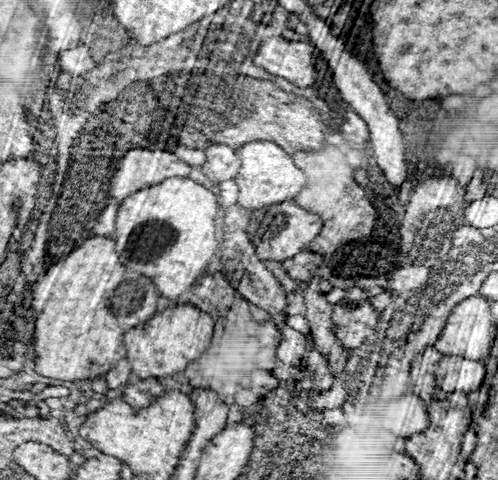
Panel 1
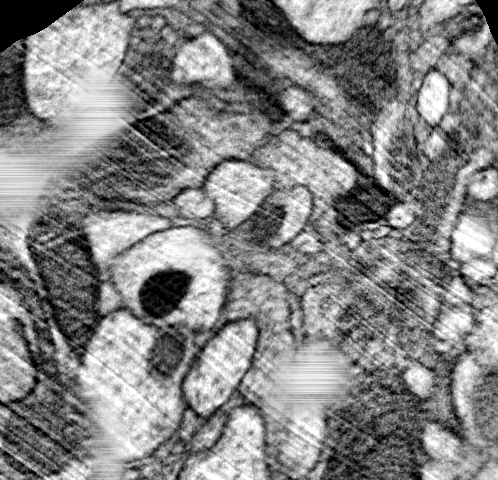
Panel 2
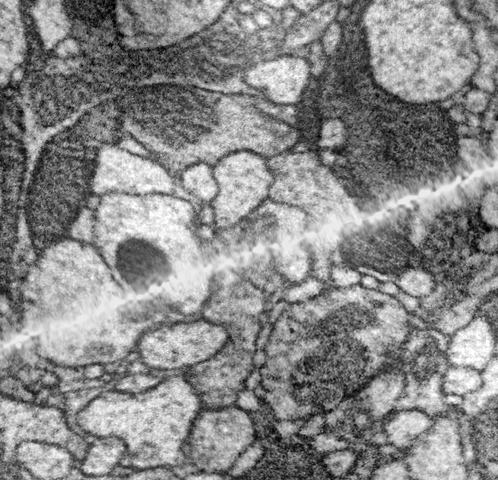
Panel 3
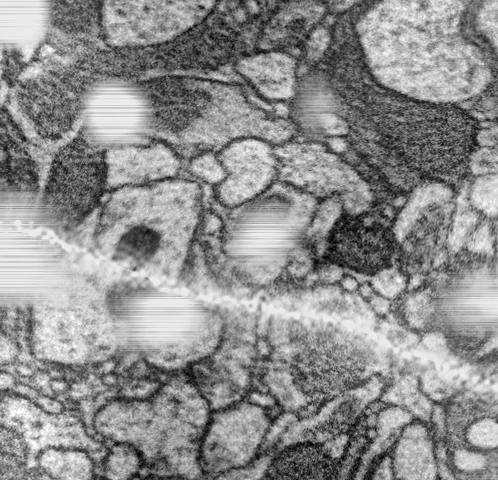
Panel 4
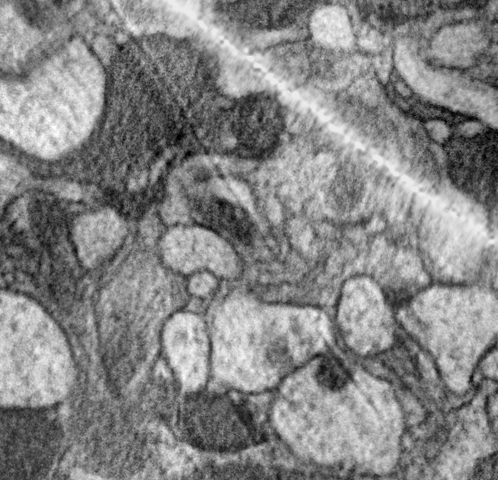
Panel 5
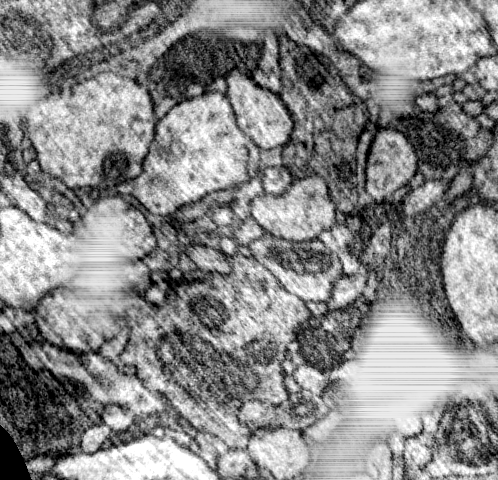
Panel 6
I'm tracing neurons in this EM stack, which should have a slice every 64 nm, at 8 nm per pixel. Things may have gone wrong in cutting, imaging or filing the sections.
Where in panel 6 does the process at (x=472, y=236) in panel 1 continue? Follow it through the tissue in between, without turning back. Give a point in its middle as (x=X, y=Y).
(x=378, y=463)

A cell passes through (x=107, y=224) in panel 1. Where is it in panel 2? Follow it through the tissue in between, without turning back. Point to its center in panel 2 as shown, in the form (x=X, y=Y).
(x=109, y=300)

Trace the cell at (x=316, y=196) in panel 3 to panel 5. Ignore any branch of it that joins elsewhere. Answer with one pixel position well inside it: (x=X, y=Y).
(x=174, y=210)

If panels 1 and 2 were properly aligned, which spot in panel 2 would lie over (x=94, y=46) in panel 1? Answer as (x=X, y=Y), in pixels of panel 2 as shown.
(x=13, y=143)

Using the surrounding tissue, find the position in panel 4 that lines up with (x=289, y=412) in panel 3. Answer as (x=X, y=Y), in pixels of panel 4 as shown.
(x=298, y=400)

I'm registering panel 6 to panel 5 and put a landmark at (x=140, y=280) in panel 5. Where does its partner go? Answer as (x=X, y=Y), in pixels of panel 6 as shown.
(x=334, y=152)

